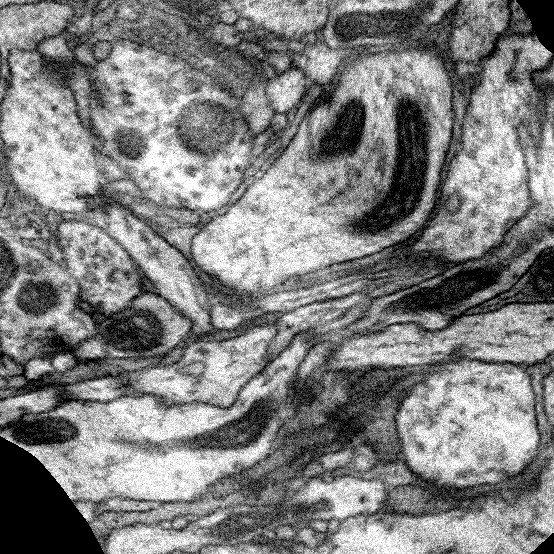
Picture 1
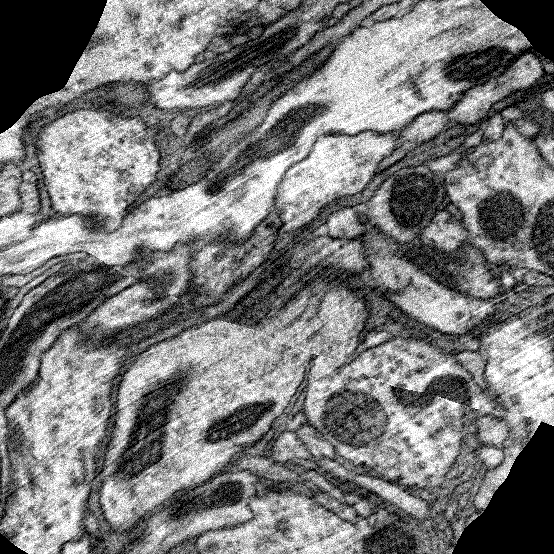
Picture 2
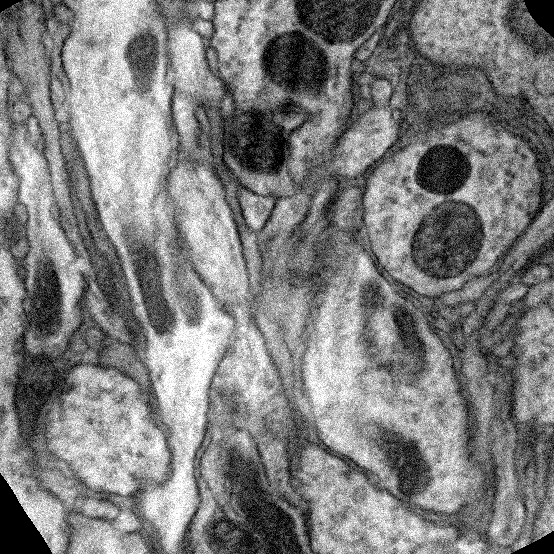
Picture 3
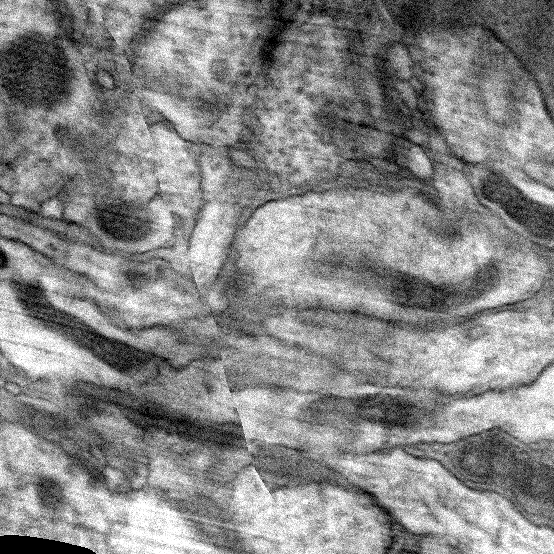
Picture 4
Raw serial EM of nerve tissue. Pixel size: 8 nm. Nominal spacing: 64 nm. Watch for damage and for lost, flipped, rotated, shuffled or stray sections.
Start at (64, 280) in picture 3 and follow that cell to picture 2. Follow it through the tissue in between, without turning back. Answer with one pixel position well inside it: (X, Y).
(209, 83)

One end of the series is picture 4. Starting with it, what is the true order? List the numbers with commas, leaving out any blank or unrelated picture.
4, 1, 2, 3

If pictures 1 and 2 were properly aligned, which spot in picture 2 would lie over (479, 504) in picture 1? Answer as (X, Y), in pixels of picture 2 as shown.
(72, 90)

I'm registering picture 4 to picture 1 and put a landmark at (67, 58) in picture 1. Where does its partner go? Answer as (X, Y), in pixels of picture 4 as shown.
(273, 4)

